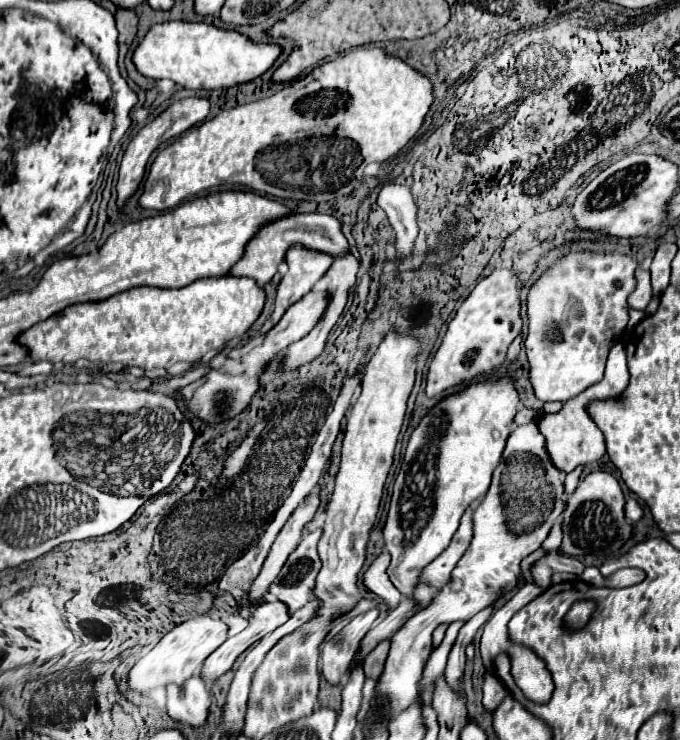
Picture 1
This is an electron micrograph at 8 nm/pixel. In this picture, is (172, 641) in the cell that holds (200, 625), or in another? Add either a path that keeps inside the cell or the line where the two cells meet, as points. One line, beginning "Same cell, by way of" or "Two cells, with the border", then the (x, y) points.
Same cell, by way of (188, 637)

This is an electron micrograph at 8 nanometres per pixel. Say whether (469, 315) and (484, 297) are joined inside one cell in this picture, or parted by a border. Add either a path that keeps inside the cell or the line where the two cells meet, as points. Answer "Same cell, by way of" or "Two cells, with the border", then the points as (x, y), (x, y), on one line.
Same cell, by way of (478, 309)

